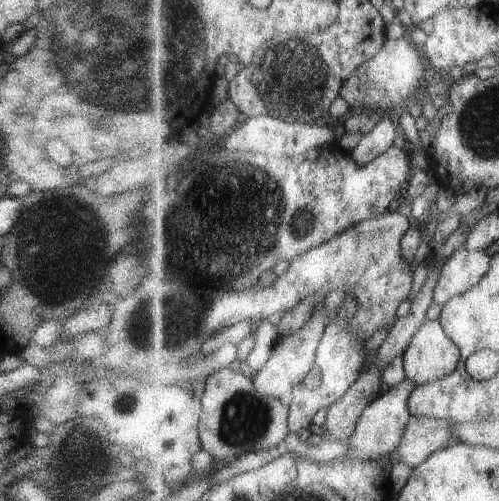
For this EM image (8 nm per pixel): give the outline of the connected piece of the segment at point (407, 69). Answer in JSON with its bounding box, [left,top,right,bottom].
[341,37,429,108]

